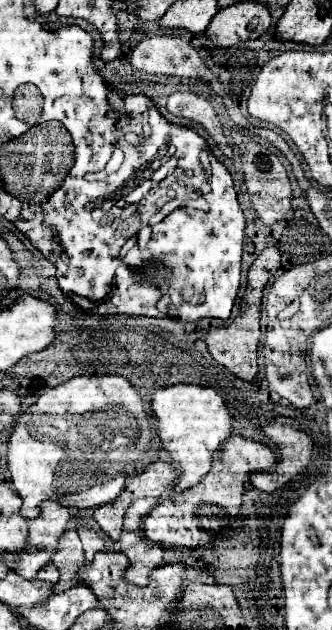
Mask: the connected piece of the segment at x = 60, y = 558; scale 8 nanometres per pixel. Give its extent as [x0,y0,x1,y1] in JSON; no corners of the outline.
[52,530,84,594]

